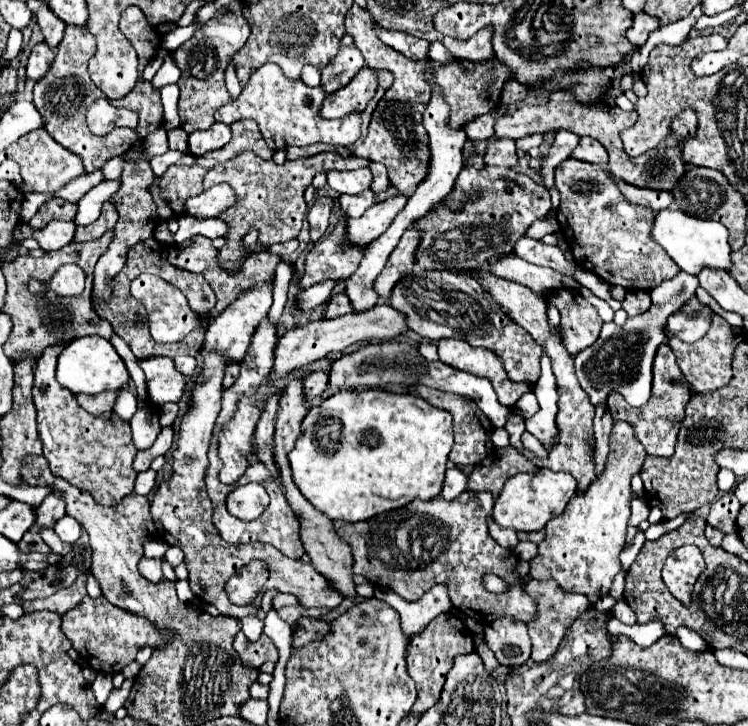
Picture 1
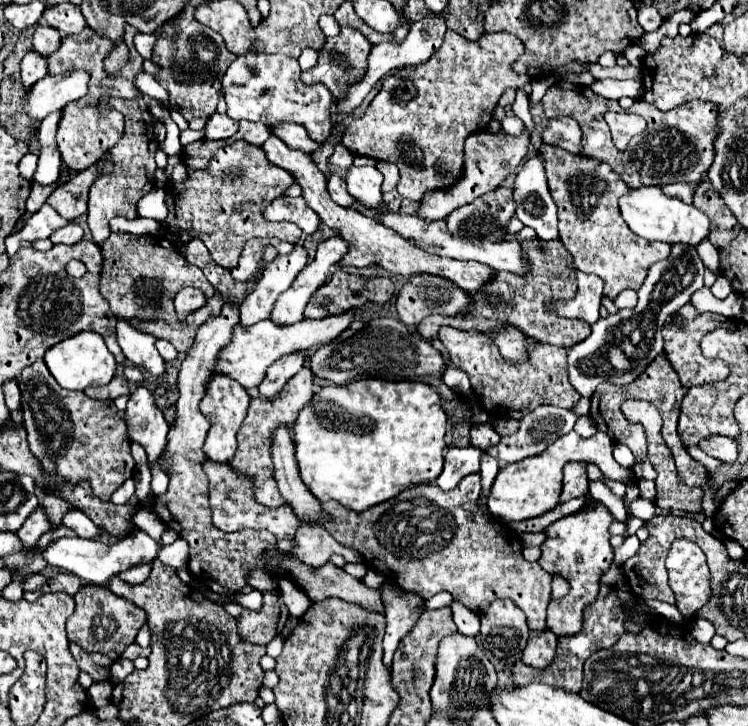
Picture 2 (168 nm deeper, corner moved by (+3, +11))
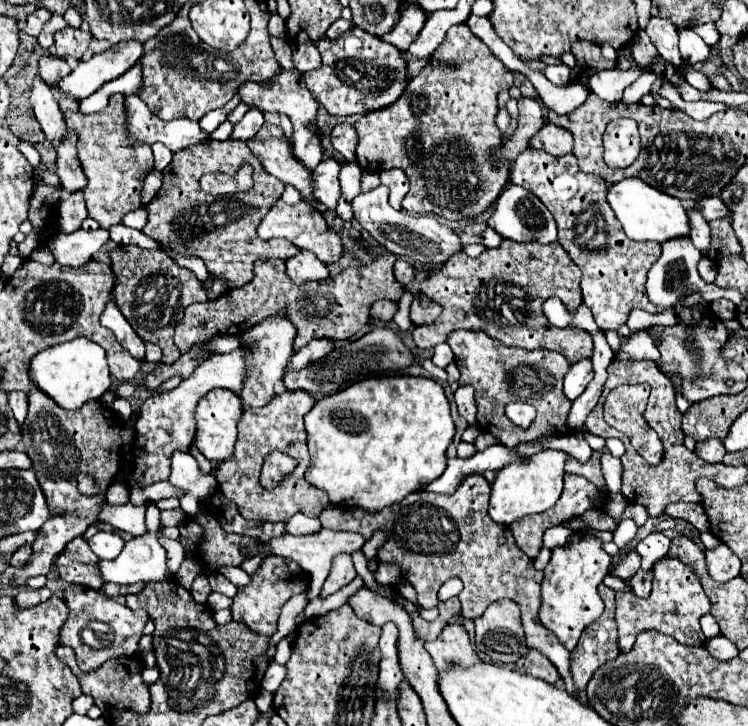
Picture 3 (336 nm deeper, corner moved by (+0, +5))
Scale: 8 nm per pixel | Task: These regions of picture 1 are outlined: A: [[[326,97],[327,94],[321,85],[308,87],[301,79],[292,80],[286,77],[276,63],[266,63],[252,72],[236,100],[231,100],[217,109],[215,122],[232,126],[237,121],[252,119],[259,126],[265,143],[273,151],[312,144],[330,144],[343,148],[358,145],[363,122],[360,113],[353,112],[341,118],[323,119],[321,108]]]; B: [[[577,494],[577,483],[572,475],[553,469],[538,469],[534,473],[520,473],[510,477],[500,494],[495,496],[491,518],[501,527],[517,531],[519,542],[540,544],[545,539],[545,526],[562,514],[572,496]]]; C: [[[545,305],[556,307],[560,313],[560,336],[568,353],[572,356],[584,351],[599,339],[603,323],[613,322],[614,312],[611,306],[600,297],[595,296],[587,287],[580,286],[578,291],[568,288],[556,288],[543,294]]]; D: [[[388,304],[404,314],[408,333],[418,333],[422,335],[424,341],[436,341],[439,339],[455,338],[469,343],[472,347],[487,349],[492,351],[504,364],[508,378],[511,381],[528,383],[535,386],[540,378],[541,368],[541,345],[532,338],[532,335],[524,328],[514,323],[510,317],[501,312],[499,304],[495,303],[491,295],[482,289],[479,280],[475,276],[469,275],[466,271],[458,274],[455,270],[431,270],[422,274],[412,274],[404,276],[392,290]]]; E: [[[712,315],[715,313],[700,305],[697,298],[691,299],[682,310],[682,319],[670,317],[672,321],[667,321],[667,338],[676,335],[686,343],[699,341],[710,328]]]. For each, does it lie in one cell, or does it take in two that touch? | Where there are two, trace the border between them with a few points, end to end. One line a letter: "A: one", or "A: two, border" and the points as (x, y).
A: one
B: two, border (544, 529), (533, 531), (519, 530), (517, 532)
C: two, border (577, 292), (596, 309), (598, 316), (603, 322)
D: one
E: one

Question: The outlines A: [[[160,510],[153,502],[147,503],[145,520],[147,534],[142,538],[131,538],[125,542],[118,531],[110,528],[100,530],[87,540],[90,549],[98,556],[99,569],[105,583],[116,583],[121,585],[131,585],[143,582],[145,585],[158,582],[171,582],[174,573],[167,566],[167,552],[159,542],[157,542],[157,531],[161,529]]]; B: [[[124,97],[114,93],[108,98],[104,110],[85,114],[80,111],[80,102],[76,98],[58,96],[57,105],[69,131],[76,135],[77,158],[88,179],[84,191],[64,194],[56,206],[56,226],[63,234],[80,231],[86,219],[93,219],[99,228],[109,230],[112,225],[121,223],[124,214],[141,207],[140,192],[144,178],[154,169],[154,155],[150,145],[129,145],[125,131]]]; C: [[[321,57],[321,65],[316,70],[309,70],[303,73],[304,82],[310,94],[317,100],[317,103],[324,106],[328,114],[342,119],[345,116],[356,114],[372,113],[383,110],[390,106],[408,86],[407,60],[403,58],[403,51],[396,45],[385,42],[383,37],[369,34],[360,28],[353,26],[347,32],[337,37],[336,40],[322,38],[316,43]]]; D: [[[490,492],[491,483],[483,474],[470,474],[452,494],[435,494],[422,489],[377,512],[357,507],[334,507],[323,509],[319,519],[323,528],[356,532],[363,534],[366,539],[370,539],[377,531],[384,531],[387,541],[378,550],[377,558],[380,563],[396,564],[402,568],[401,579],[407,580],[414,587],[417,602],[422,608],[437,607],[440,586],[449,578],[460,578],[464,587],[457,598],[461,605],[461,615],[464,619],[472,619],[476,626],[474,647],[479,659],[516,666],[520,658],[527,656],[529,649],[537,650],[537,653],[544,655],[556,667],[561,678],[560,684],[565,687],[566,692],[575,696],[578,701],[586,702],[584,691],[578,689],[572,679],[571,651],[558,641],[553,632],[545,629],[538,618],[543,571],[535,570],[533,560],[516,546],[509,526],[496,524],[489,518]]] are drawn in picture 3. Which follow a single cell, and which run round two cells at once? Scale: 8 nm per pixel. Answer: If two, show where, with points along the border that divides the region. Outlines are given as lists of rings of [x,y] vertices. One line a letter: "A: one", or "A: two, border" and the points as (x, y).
A: two, border (125, 542), (117, 557), (111, 560), (100, 560)
B: two, border (83, 191), (82, 196), (85, 210), (89, 218)
C: one
D: two, border (473, 620), (497, 599), (511, 599), (519, 608), (524, 645), (528, 649)

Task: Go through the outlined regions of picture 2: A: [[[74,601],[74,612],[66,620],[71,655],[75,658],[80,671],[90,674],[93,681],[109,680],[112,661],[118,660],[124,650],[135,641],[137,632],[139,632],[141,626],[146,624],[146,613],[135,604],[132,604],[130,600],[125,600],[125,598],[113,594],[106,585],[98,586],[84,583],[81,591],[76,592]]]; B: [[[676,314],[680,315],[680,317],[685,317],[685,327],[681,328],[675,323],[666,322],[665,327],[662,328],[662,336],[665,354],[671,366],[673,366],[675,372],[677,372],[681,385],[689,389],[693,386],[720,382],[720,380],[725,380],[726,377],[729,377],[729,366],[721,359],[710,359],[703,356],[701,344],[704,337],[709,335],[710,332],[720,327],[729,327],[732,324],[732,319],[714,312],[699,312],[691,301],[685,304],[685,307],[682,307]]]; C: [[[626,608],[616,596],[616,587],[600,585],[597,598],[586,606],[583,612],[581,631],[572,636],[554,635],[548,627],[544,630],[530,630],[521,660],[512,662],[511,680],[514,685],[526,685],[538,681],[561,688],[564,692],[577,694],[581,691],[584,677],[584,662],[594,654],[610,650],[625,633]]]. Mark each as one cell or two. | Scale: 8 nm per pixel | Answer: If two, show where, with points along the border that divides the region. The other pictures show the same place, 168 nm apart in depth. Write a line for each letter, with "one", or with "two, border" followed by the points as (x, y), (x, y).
A: two, border (70, 643), (74, 642), (87, 651), (106, 655), (112, 660)
B: one
C: two, border (558, 637), (554, 656), (546, 667), (534, 668), (520, 660)

